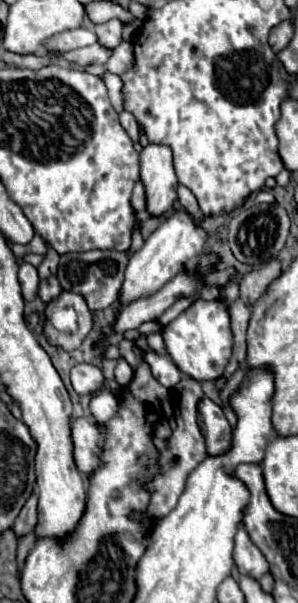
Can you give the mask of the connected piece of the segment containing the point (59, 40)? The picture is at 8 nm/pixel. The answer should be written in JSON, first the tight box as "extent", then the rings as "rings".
{"extent":[46,27,98,51],"rings":[[[78,27],[72,31],[64,31],[60,35],[54,35],[52,39],[46,41],[46,49],[56,49],[56,51],[72,51],[78,47],[86,47],[96,43],[98,37],[94,31],[86,29],[86,27]]]}

